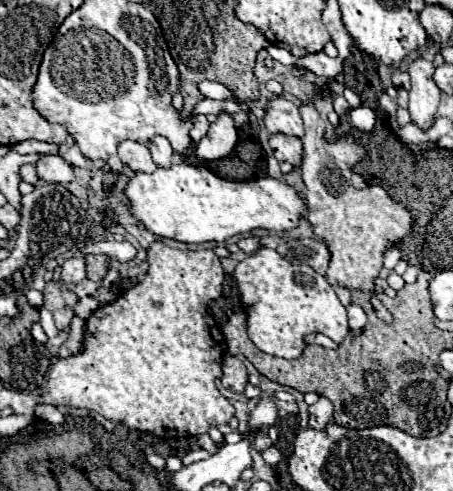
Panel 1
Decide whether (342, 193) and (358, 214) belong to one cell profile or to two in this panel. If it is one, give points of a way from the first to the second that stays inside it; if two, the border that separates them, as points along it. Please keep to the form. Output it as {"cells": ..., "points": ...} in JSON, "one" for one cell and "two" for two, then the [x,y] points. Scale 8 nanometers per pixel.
{"cells":"one","points":[[348,205]]}

